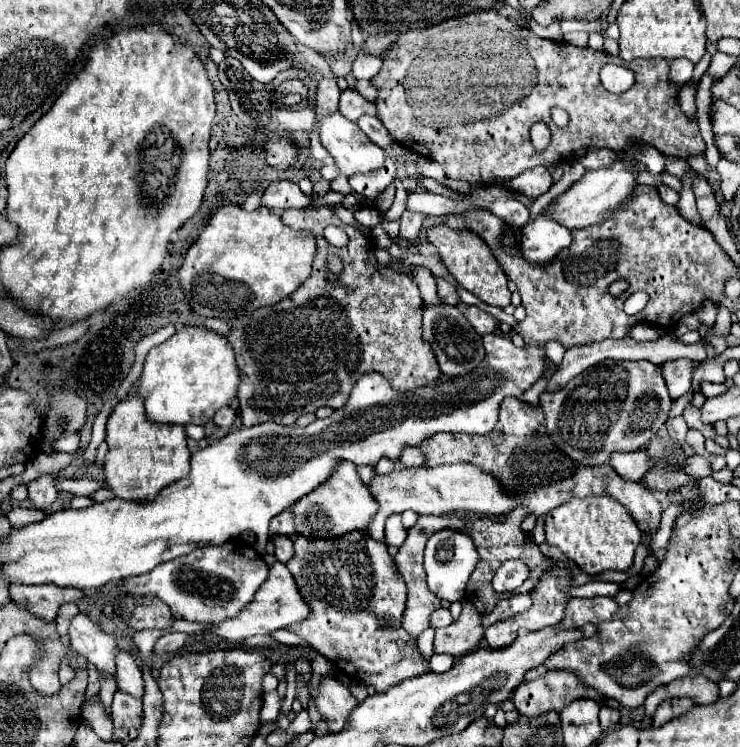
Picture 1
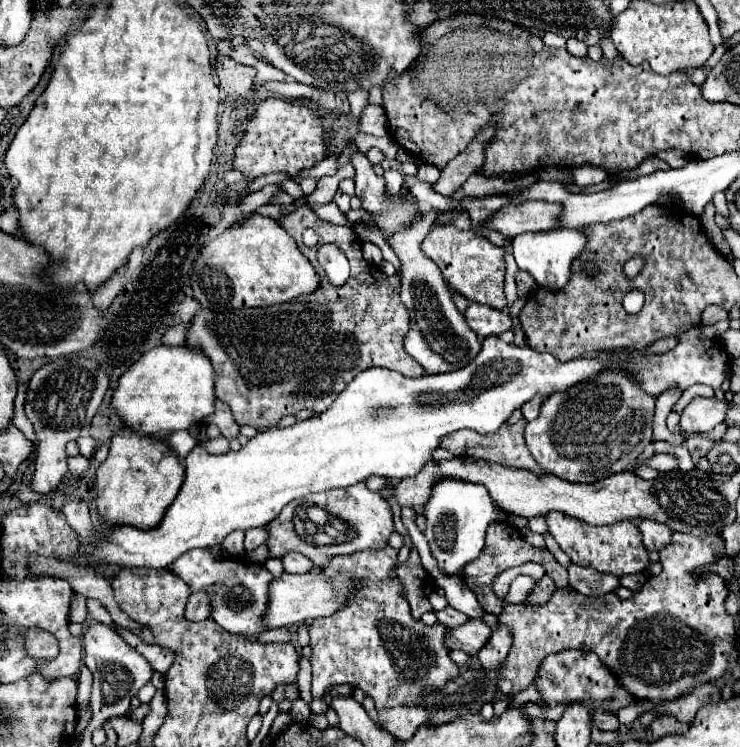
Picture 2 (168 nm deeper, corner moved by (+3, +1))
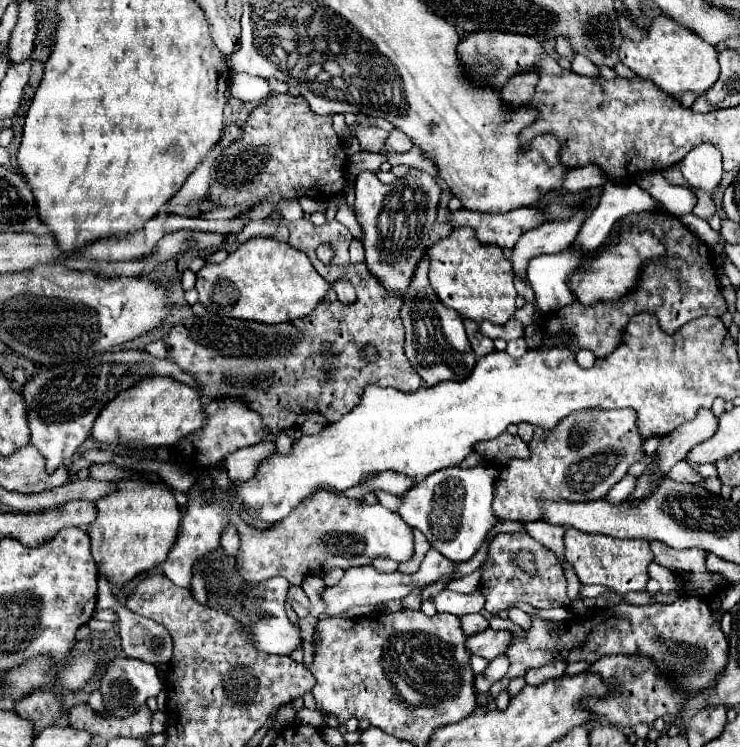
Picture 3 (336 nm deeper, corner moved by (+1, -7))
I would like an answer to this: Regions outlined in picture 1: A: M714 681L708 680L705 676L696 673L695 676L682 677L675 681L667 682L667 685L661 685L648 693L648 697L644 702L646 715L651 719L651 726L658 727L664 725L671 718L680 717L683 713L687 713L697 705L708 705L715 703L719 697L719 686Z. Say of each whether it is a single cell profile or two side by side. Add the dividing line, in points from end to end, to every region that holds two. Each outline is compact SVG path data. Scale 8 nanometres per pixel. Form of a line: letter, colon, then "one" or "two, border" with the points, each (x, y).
A: two, border (695, 704), (686, 696), (669, 698), (656, 708), (652, 718)

